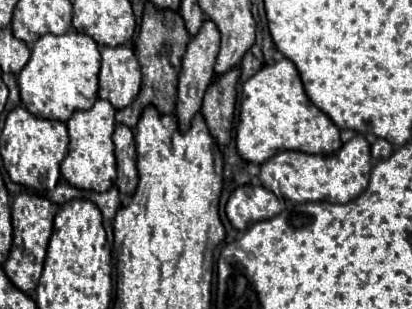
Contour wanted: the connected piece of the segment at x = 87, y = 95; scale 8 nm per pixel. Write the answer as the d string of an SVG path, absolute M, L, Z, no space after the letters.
M69 31L63 35L47 33L35 41L31 59L19 73L21 103L35 117L65 123L73 111L91 109L97 101L99 67L101 53L97 43L89 35L77 31Z

